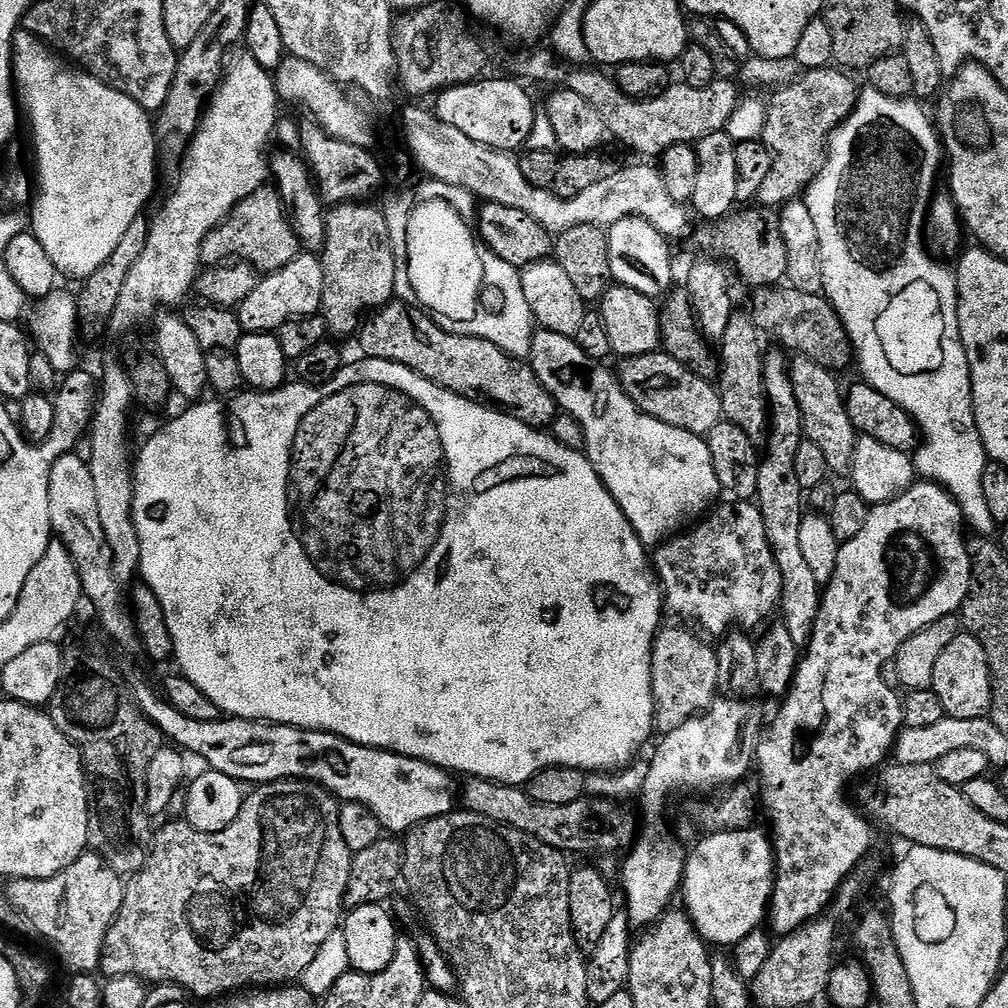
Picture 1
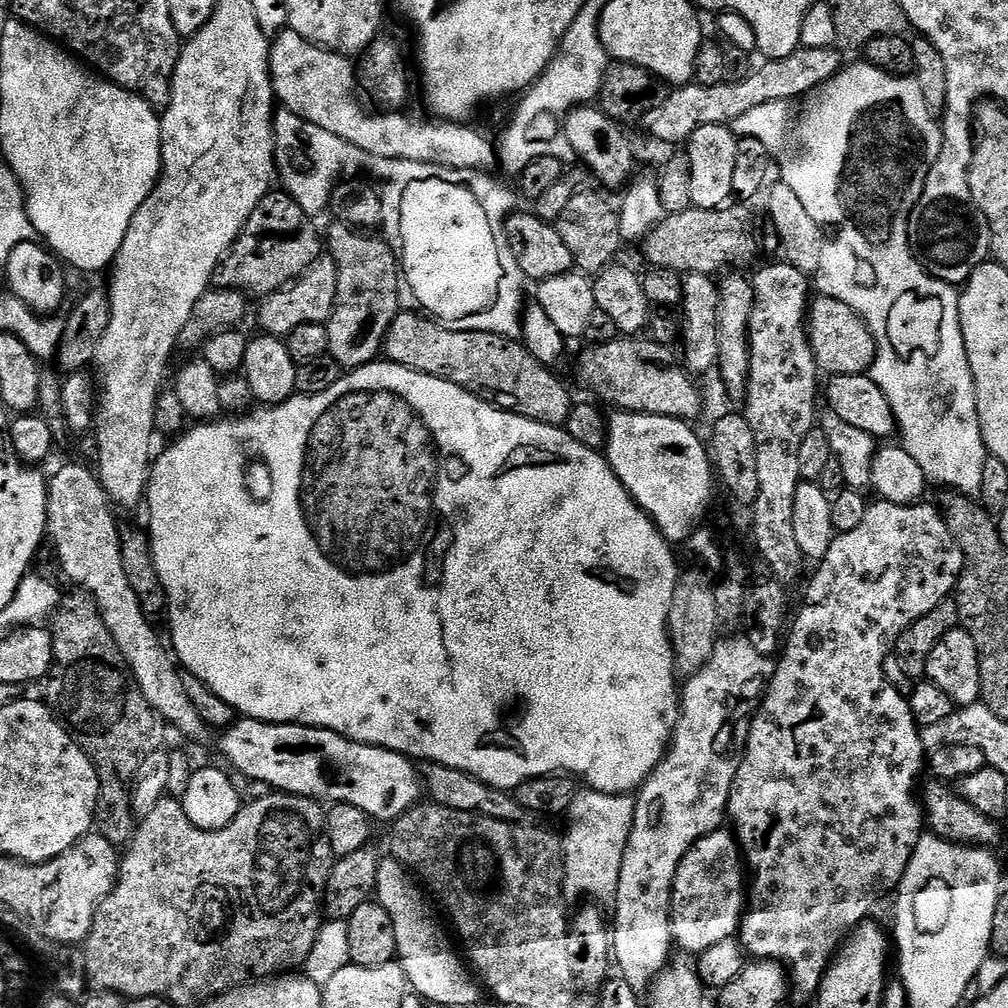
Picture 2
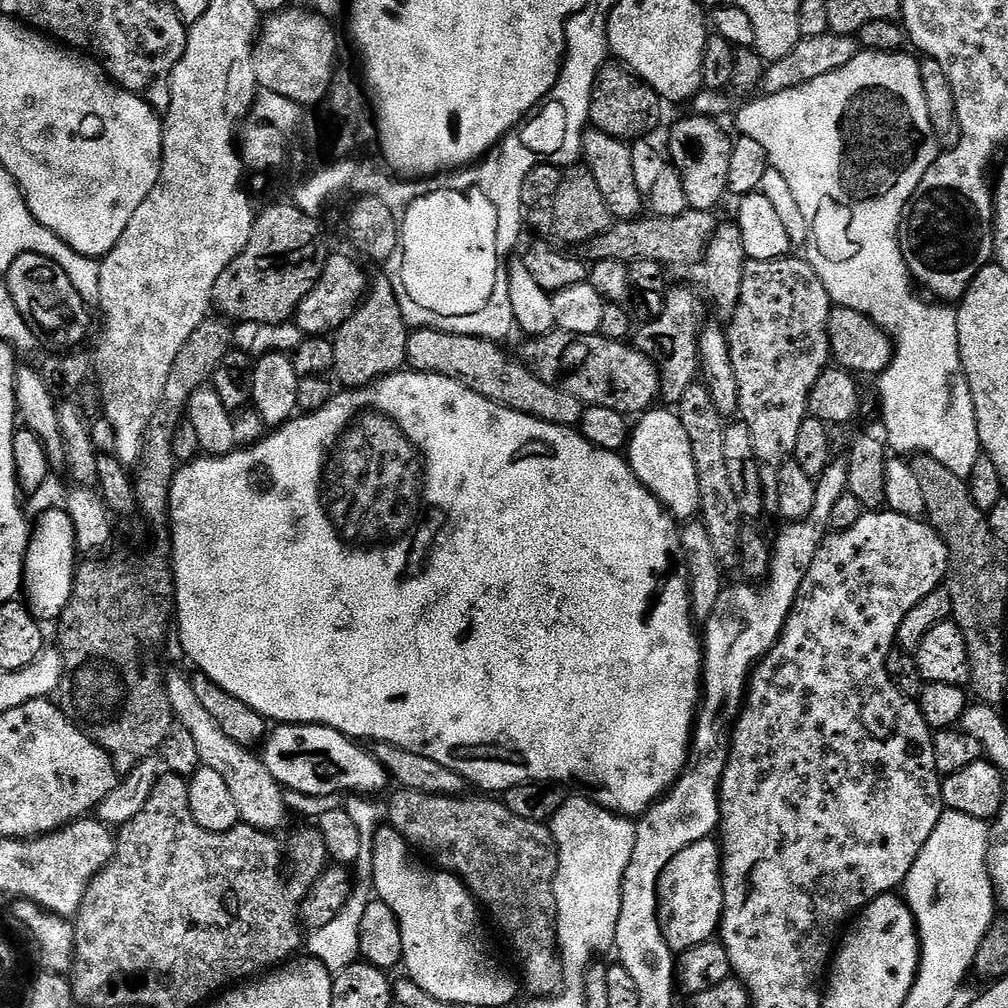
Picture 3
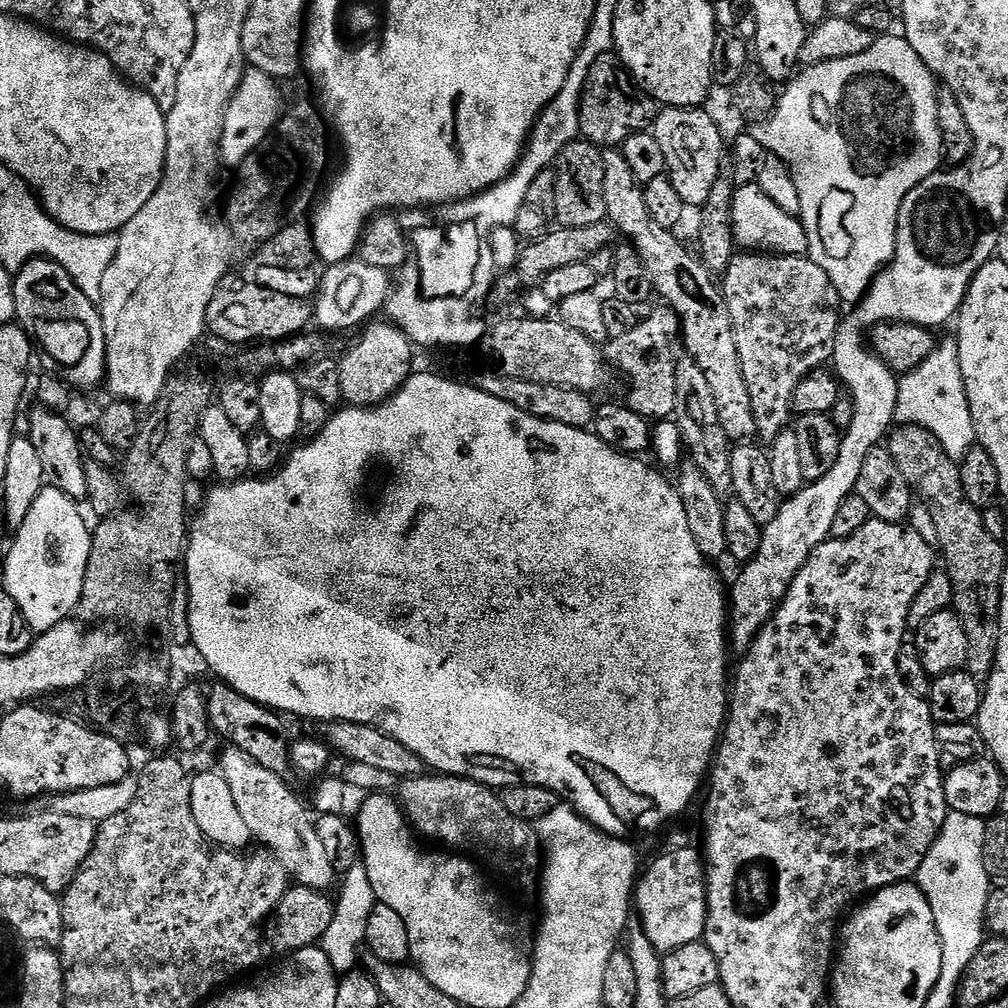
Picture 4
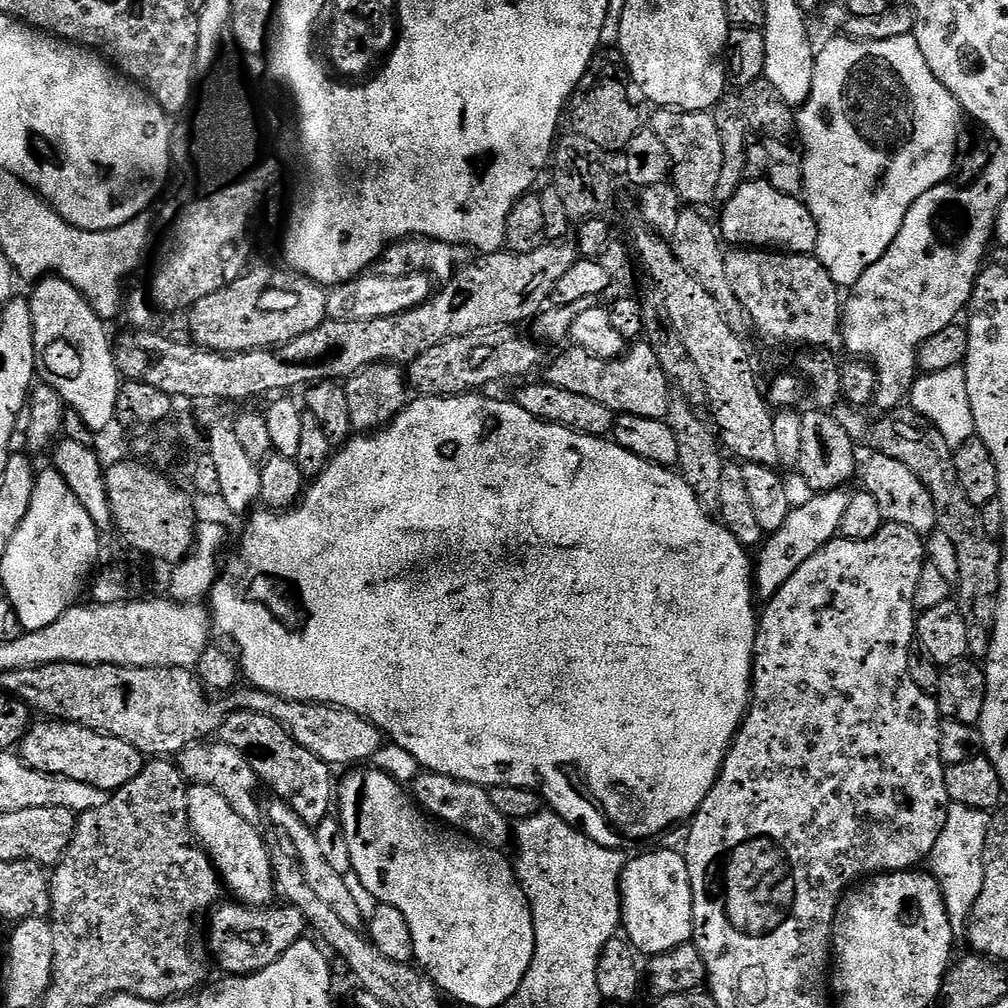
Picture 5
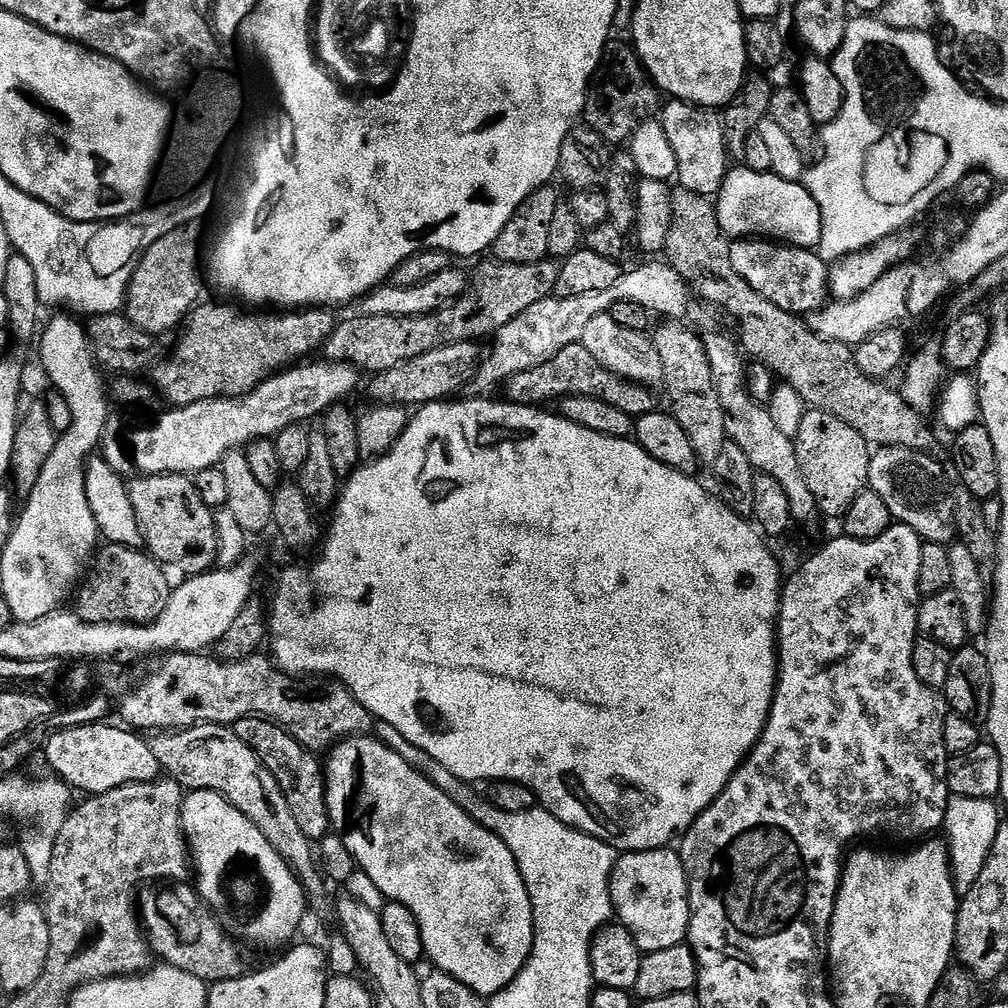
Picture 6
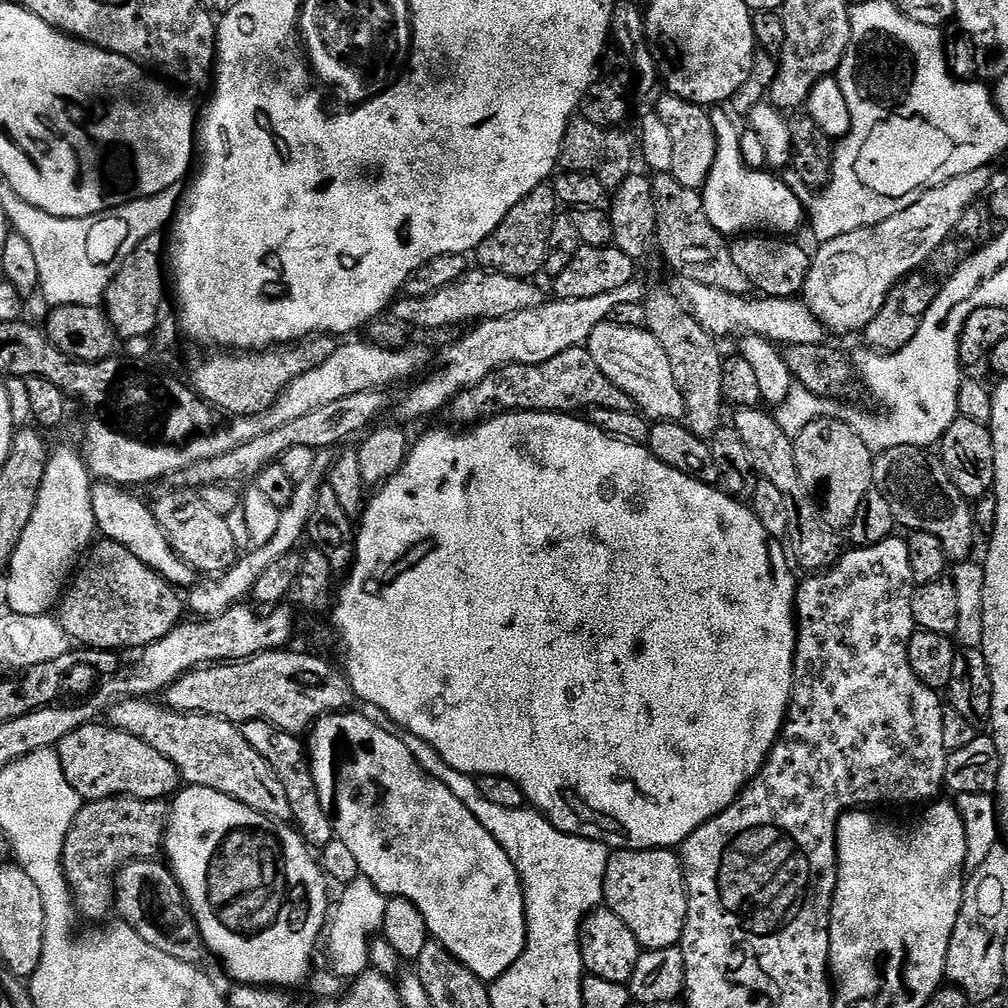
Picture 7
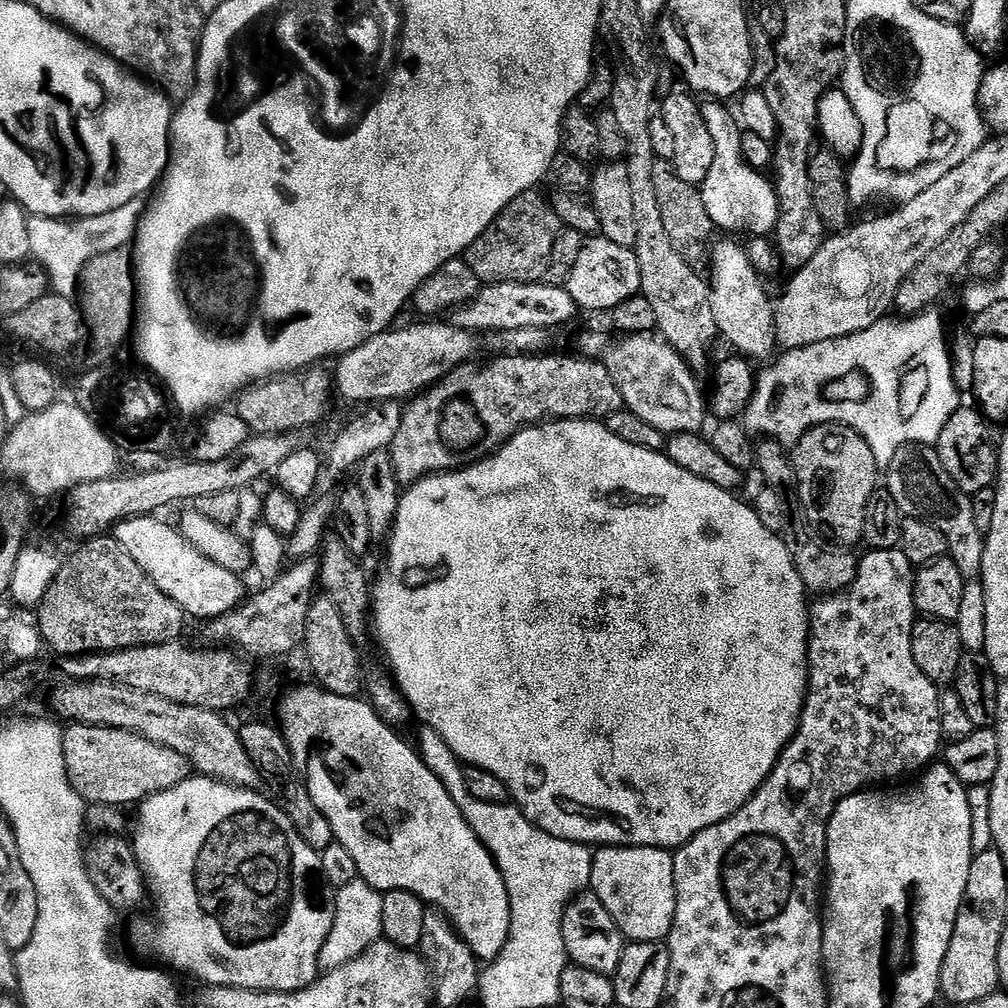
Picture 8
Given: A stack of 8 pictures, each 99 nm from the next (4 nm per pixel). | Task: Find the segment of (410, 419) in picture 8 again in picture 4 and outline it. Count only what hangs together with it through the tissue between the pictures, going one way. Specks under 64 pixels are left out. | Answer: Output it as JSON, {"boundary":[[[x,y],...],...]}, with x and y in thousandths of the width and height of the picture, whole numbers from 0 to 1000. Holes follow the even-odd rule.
{"boundary":[[[659,304],[656,310],[636,316],[617,335],[603,337],[598,342],[599,355],[604,366],[616,369],[623,376],[623,397],[621,403],[629,411],[638,413],[644,419],[659,419],[669,409],[669,375],[671,357],[663,346],[663,333],[675,333],[675,317],[667,307]]]}

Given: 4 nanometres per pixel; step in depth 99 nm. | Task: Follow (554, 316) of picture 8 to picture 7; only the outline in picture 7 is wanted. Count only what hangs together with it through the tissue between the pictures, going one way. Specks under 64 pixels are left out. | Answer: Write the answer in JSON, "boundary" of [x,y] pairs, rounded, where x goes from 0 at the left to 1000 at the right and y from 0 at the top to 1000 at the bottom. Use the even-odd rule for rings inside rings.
{"boundary":[[[465,268],[456,278],[451,278],[446,284],[423,296],[401,294],[394,297],[387,310],[394,321],[400,321],[406,326],[422,325],[425,329],[433,329],[436,325],[448,325],[451,321],[468,323],[478,317],[509,313],[520,308],[534,306],[541,298],[539,288],[527,277],[515,278],[493,270]]]}

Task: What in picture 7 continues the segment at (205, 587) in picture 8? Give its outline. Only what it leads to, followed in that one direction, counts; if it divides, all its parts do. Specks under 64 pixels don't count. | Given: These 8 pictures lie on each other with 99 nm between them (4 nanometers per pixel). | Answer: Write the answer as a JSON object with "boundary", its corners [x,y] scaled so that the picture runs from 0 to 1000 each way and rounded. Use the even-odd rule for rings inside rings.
{"boundary":[[[95,478],[91,482],[91,501],[93,502],[93,514],[100,533],[117,538],[133,550],[142,560],[148,560],[155,568],[172,581],[195,578],[195,564],[191,563],[186,556],[182,556],[175,549],[175,545],[168,540],[161,522],[157,518],[154,507],[147,504],[135,492],[130,492],[130,487],[122,483],[106,478]]]}

